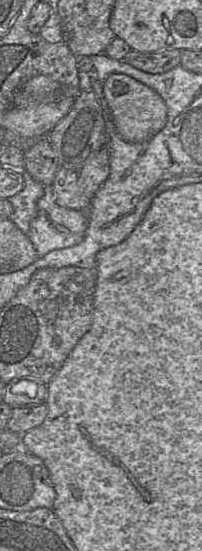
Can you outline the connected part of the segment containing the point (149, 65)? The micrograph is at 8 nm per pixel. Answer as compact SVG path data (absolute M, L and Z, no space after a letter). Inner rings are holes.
M169 49L157 52L130 50L124 61L132 67L151 74L165 73L181 62L181 50Z

